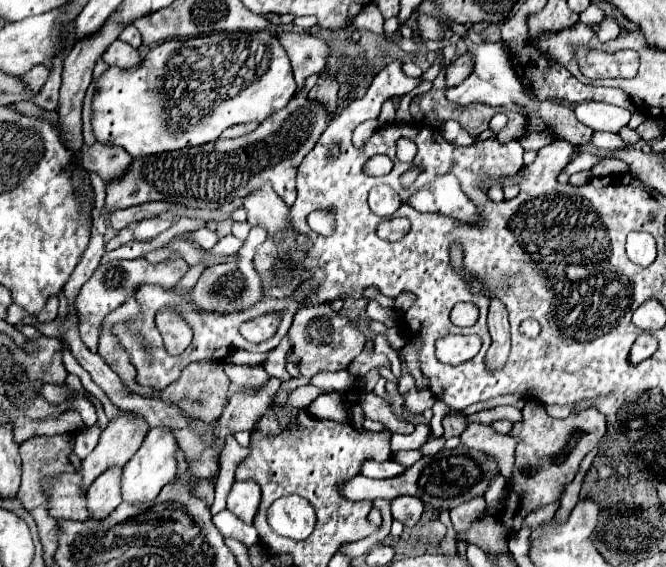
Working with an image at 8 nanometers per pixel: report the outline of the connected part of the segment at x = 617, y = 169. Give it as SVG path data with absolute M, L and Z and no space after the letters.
M601 156L599 162L591 168L593 176L611 176L611 174L629 174L629 166L623 164L617 158L611 156Z

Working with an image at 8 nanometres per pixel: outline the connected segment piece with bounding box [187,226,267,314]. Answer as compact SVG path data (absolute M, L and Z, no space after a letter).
M259 226L251 228L249 236L245 238L245 242L241 246L239 260L209 266L201 274L199 282L191 288L191 294L187 298L191 298L191 302L195 302L195 306L199 306L199 310L215 310L217 314L233 314L233 312L245 310L247 306L255 306L255 302L259 302L259 298L263 298L263 286L259 282L259 274L255 274L253 256L255 256L257 246L263 244L265 240L267 240L265 230L261 230Z

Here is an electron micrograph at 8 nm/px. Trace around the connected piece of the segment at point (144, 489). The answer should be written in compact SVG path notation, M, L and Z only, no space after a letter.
M161 426L161 428L151 428L149 434L145 436L141 448L135 452L135 456L125 464L125 472L123 472L123 480L121 480L121 492L123 492L123 500L125 502L147 502L147 500L153 500L161 488L165 484L169 484L175 474L177 474L177 458L175 458L175 452L177 452L179 444L177 444L177 438L175 434Z

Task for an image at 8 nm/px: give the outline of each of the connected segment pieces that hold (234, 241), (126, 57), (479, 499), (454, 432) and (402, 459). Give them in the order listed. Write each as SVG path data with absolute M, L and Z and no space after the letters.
M225 236L225 238L221 238L217 244L215 244L215 248L211 250L211 254L233 254L233 252L237 252L239 250L239 238L235 238L235 236Z
M115 40L103 54L103 60L107 62L107 66L117 66L117 68L133 68L139 64L139 54L135 48L131 48L129 44Z
M475 496L475 498L471 498L471 500L463 502L463 504L459 504L457 508L451 510L451 524L453 524L453 528L455 528L459 534L465 532L465 530L471 526L471 522L477 520L479 514L481 514L485 508L487 508L487 506L485 506L485 498L483 498L483 496Z
M449 416L443 420L443 438L449 440L449 438L455 438L455 436L461 436L461 432L467 428L465 424L465 418L463 416Z
M402 450L393 454L393 459L407 468L422 457L420 450Z

